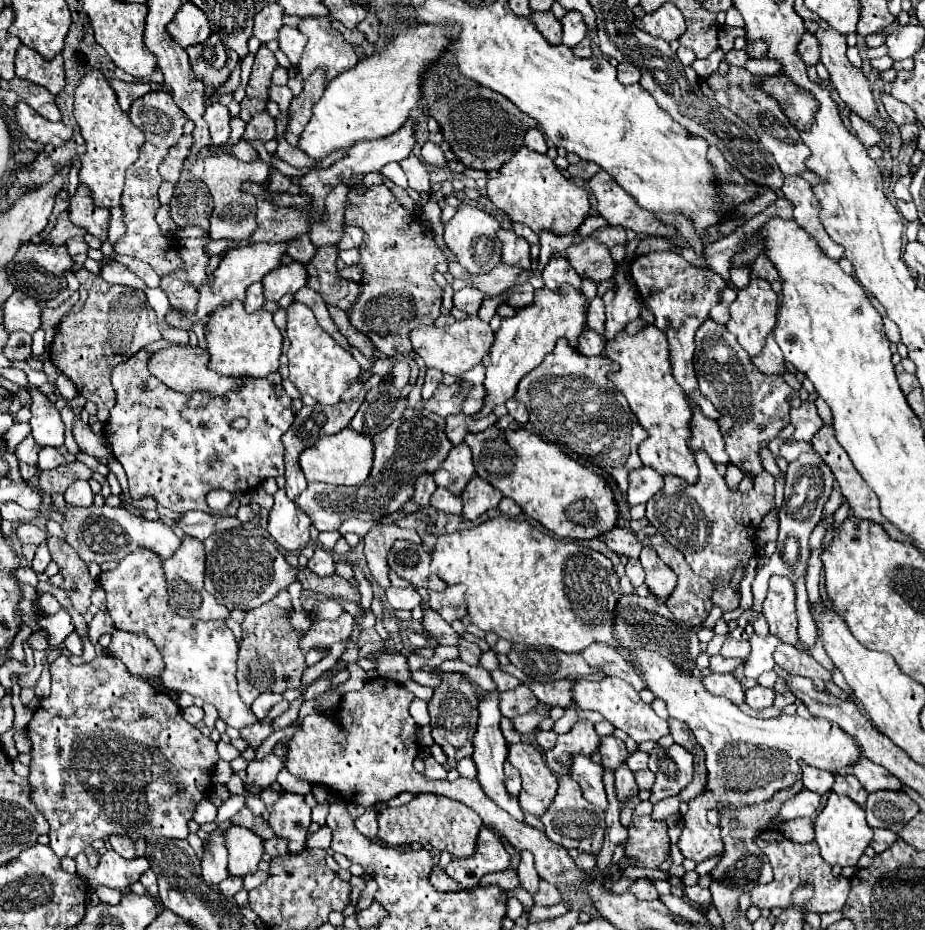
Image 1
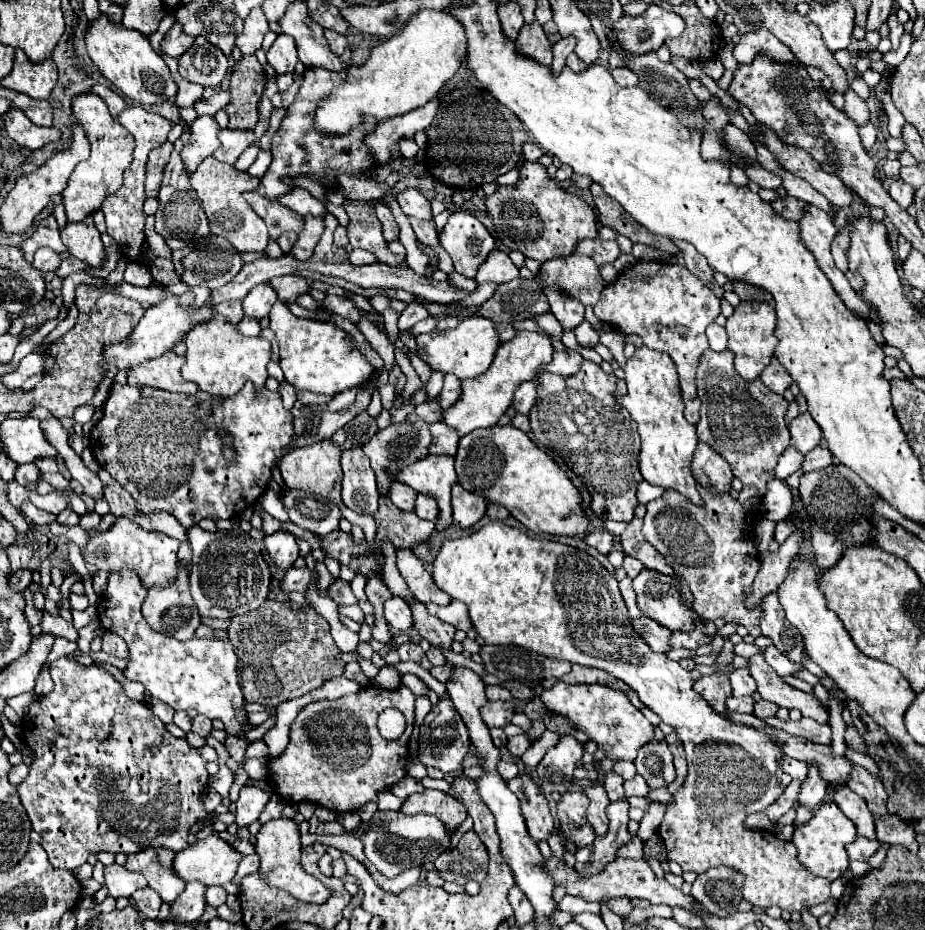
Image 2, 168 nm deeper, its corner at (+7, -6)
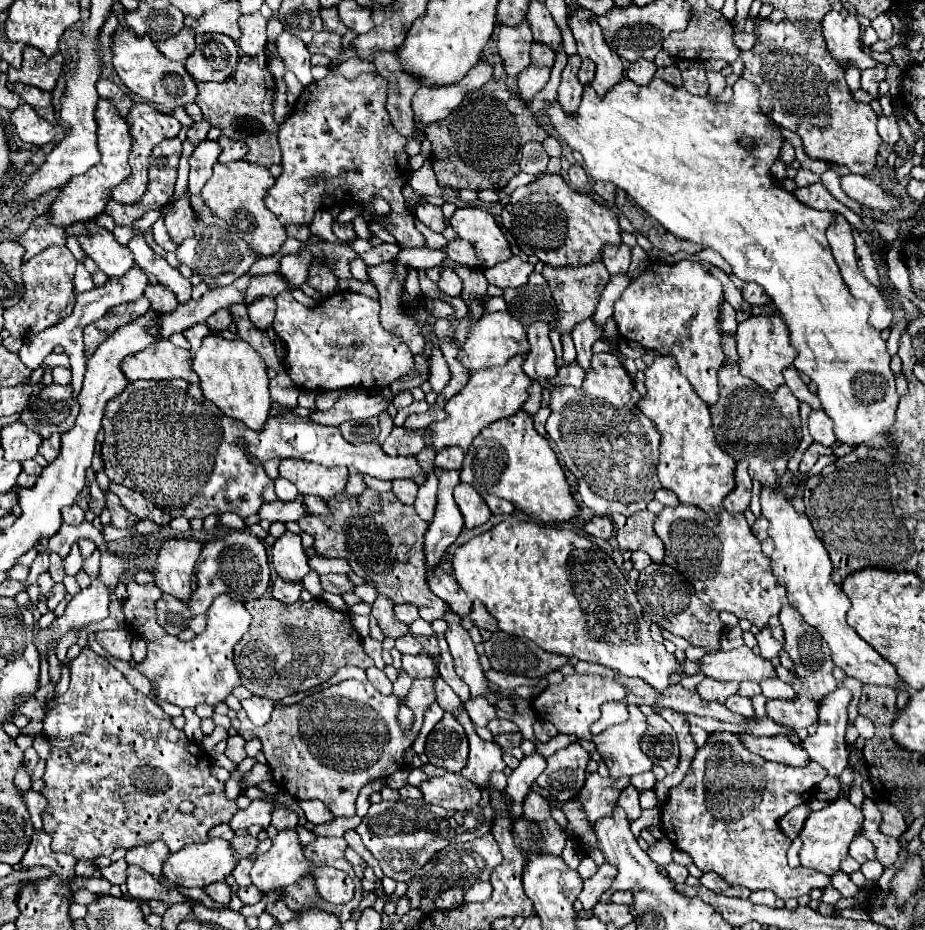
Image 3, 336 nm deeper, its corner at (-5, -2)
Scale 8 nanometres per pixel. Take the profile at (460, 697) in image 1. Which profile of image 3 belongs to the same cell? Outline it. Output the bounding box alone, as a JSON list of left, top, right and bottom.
[426,714,468,772]

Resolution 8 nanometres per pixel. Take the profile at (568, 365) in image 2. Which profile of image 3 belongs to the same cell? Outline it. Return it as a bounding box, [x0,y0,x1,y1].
[552,361,585,388]

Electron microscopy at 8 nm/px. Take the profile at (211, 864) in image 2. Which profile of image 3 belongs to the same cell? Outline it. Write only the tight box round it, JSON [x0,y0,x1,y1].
[162,838,238,888]

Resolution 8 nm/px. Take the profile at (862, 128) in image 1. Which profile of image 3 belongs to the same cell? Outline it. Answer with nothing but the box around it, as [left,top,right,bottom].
[860,66,886,100]

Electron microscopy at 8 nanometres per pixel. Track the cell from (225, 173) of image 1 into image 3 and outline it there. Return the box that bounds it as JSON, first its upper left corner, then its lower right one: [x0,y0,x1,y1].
[202,160,286,256]

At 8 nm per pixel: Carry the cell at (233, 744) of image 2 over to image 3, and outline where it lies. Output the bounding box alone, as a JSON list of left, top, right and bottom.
[224,734,246,764]

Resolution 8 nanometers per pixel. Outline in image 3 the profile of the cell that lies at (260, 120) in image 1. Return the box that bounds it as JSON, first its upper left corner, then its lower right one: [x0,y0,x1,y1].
[218,136,248,164]

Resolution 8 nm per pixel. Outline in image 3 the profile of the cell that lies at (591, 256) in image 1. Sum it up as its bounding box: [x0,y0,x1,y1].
[542,260,610,332]

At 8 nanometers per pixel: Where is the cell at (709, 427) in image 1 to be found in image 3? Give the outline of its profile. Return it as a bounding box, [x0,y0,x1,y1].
[722,460,752,512]

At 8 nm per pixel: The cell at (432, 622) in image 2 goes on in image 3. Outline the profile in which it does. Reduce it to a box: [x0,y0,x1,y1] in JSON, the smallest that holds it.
[298,492,450,622]

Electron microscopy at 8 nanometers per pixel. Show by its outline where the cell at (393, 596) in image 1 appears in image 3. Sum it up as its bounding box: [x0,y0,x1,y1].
[394,604,420,624]

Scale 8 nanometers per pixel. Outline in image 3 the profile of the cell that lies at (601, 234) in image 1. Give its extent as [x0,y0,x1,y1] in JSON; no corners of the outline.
[602,244,630,274]

